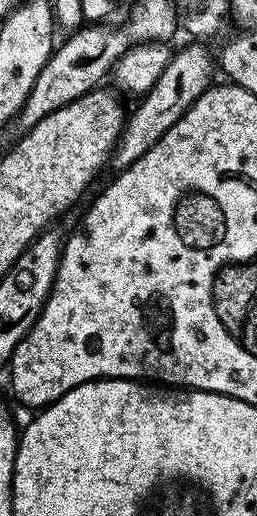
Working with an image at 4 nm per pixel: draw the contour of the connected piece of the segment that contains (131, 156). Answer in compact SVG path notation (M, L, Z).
M190 41L187 47L171 54L164 73L160 73L152 89L141 96L139 103L142 104L129 114L126 125L122 128L122 136L118 139L113 153L112 163L113 166L116 165L115 168L128 168L141 155L148 153L148 149L152 149L152 145L156 145L156 141L164 137L164 133L168 133L168 129L172 129L172 125L176 125L176 121L184 117L186 110L212 86L213 79L210 78L213 77L214 71L216 75L216 63L215 60L214 63L210 60L210 51L206 47L209 46Z

